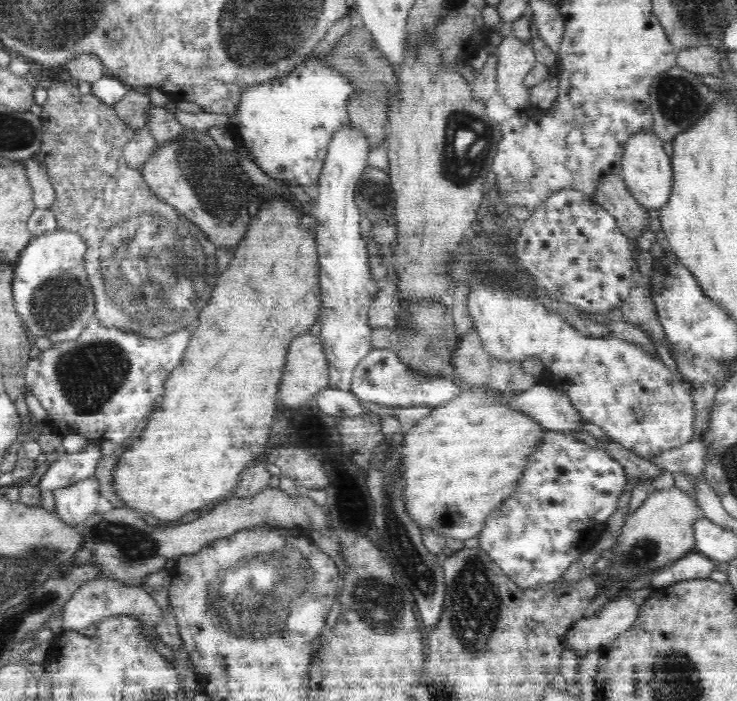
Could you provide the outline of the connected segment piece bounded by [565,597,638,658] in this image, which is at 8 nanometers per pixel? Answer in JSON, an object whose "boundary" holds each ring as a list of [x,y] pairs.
{"boundary":[[[619,598],[604,605],[598,616],[586,617],[575,622],[566,633],[566,646],[578,657],[596,652],[612,639],[630,630],[636,622],[638,608],[630,598]]]}

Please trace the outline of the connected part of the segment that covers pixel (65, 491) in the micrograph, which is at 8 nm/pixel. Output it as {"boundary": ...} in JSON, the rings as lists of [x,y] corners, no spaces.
{"boundary":[[[92,475],[59,487],[52,493],[55,502],[53,510],[58,511],[63,522],[71,526],[81,526],[90,515],[96,513],[98,499],[101,497],[98,481]]]}

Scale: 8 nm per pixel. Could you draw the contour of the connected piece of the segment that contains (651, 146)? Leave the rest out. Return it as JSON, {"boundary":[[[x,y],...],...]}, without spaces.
{"boundary":[[[650,130],[636,131],[623,147],[620,175],[626,188],[635,199],[647,209],[660,209],[667,203],[673,186],[671,158],[662,148],[663,141]]]}

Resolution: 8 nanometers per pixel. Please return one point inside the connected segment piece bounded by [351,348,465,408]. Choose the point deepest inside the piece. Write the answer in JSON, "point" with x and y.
{"point":[381,378]}

